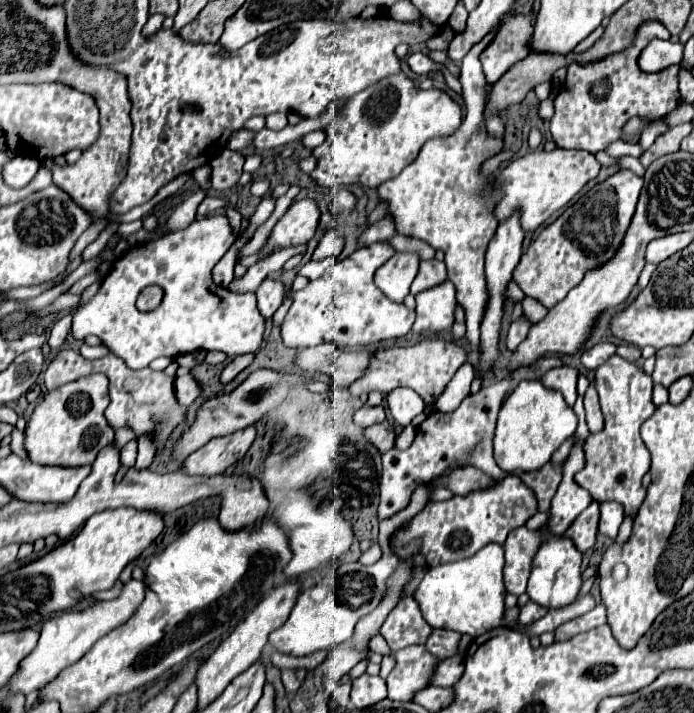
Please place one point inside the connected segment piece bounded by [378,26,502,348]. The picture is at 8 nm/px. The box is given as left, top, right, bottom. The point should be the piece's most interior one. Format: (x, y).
(441, 198)

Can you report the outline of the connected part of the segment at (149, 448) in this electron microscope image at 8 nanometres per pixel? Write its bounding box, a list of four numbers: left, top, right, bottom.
[136,434,156,468]

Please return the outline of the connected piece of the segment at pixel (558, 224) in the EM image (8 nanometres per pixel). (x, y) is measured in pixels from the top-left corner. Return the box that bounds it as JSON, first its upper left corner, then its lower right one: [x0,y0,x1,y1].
[514,170,644,308]

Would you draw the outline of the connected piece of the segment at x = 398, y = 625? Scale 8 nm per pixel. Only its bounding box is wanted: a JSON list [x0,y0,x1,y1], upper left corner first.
[380,596,432,650]

